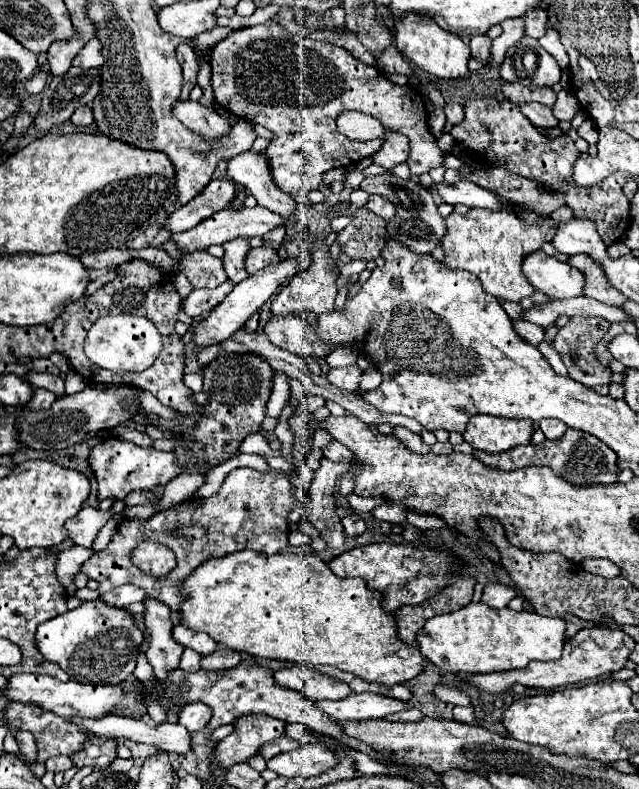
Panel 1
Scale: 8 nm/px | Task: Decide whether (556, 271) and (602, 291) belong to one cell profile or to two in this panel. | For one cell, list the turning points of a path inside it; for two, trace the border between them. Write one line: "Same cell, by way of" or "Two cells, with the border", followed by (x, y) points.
Two cells, with the border (567, 263), (569, 263), (569, 265), (572, 265), (575, 269), (578, 269), (578, 272), (581, 272), (582, 276), (585, 277), (583, 295)

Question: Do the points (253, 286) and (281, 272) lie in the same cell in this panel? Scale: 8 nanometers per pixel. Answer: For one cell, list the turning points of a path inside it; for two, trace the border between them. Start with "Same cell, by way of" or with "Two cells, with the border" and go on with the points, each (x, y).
Same cell, by way of (267, 280)

